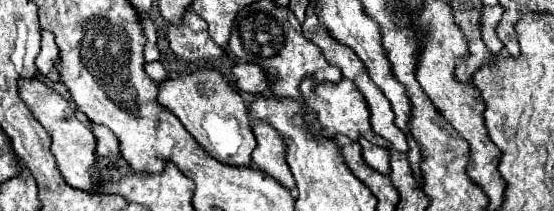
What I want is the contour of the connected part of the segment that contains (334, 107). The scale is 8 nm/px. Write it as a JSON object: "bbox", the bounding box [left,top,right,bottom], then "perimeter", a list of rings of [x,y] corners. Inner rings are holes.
{"bbox":[299,79,389,147],"perimeter":[[[305,79],[301,85],[299,85],[299,91],[301,91],[301,97],[303,101],[313,107],[317,111],[317,119],[319,123],[323,125],[323,133],[327,137],[335,137],[335,135],[345,135],[353,141],[357,141],[359,137],[365,137],[367,141],[371,141],[373,145],[381,145],[381,147],[389,147],[389,141],[377,137],[377,133],[373,133],[371,129],[371,123],[369,123],[369,109],[367,109],[367,103],[365,99],[361,97],[361,93],[357,91],[357,87],[353,87],[353,83],[349,83],[347,79],[341,79],[339,83],[319,83],[315,87],[311,87],[311,79]]]}

